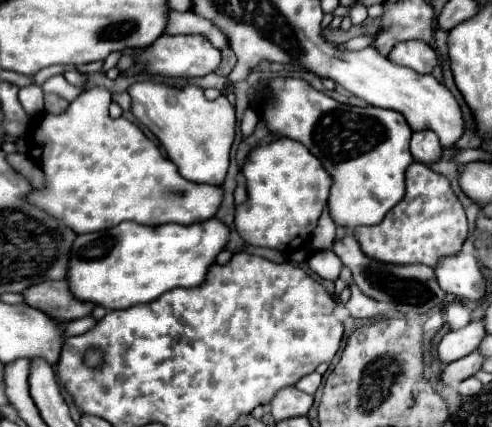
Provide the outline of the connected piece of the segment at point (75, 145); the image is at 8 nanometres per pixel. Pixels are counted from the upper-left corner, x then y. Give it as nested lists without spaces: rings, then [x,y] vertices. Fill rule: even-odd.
[[[93,87],[85,89],[63,115],[43,115],[43,123],[37,123],[37,127],[31,131],[31,157],[43,169],[47,187],[41,191],[35,189],[29,195],[29,203],[35,203],[43,207],[43,211],[63,219],[63,223],[67,223],[77,233],[111,229],[121,221],[135,221],[141,225],[191,225],[211,219],[223,201],[223,187],[201,185],[183,179],[177,171],[177,165],[163,157],[159,147],[149,137],[145,137],[145,133],[135,123],[123,117],[111,119],[109,105],[111,93],[105,87]]]

